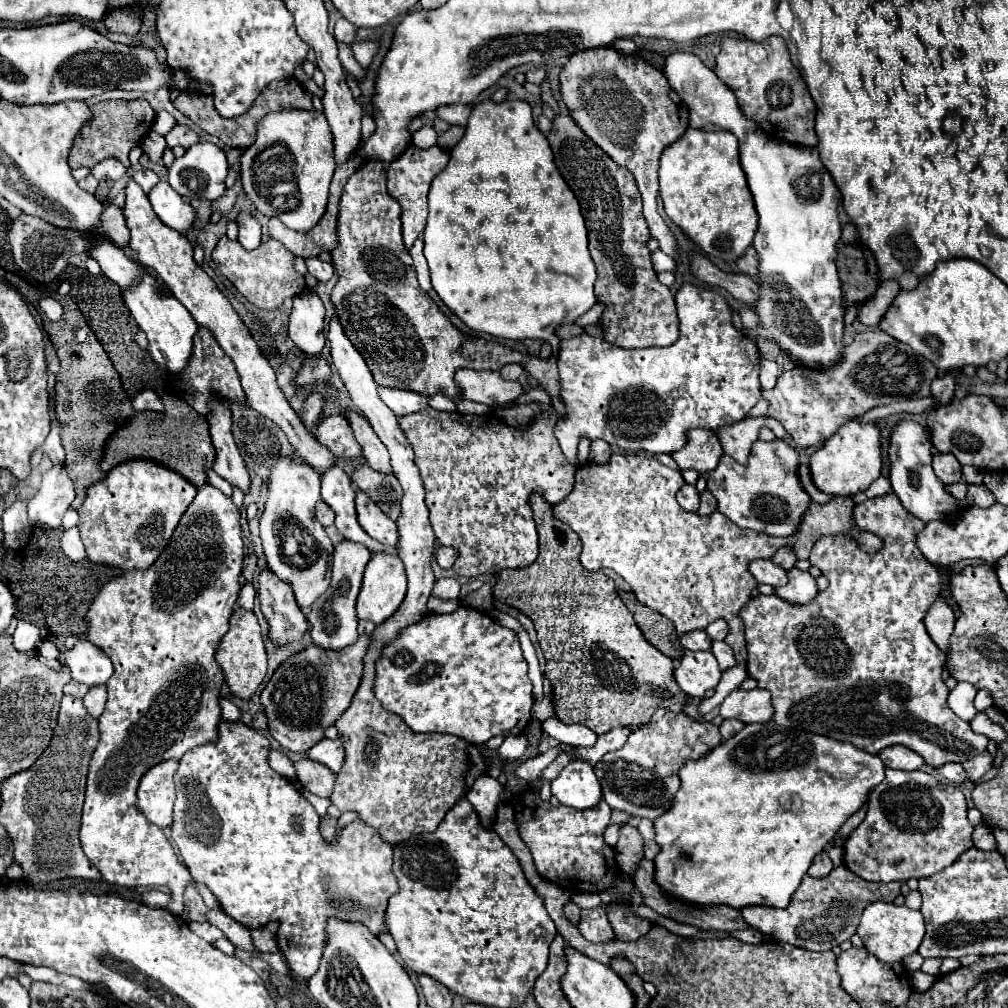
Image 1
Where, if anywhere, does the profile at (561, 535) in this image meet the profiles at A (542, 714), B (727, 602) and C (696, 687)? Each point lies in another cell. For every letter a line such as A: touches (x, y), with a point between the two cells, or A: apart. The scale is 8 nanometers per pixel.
A: touches (553, 706)
B: touches (579, 540)
C: touches (679, 685)

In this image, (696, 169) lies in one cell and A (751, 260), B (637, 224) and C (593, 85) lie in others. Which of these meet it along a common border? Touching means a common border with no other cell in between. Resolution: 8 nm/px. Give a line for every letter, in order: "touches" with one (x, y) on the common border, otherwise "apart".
A: touches (742, 254)
B: apart
C: touches (660, 162)

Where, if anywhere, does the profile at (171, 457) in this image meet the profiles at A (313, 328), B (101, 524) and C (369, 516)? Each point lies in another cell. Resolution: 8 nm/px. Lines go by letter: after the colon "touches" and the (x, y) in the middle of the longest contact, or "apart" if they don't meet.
A: apart
B: touches (160, 465)
C: apart

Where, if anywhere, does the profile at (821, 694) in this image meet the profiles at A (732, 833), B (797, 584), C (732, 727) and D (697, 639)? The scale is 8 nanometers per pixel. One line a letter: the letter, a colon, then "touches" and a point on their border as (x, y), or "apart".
A: touches (825, 736)
B: touches (794, 604)
C: apart
D: apart

